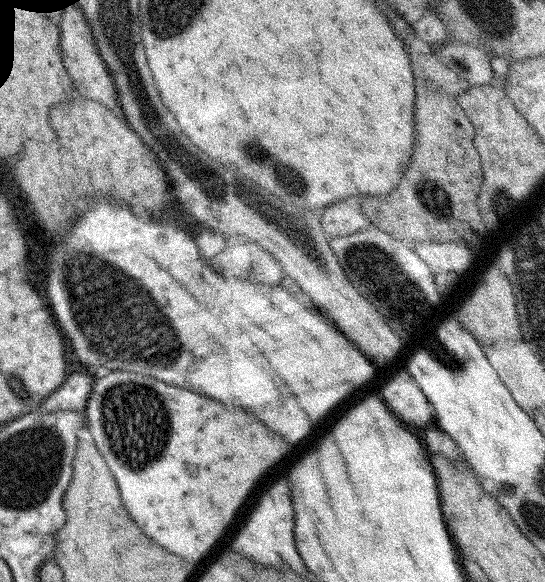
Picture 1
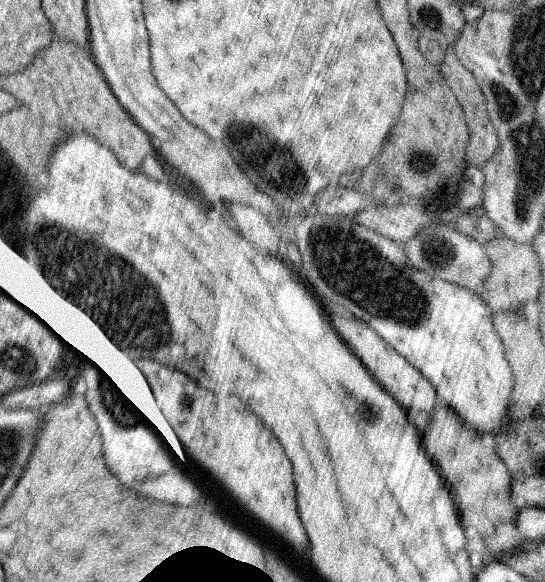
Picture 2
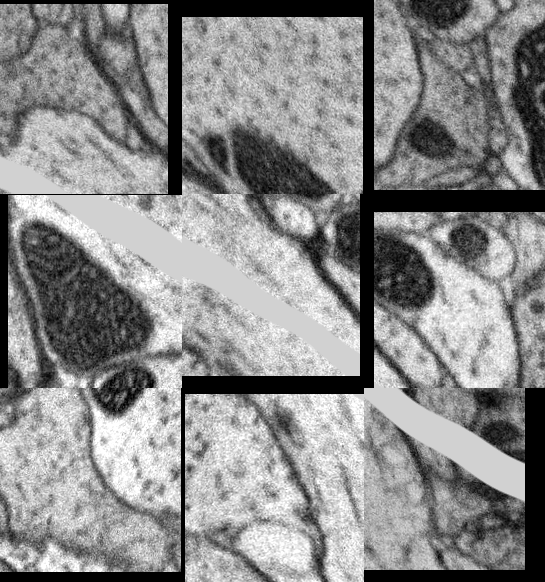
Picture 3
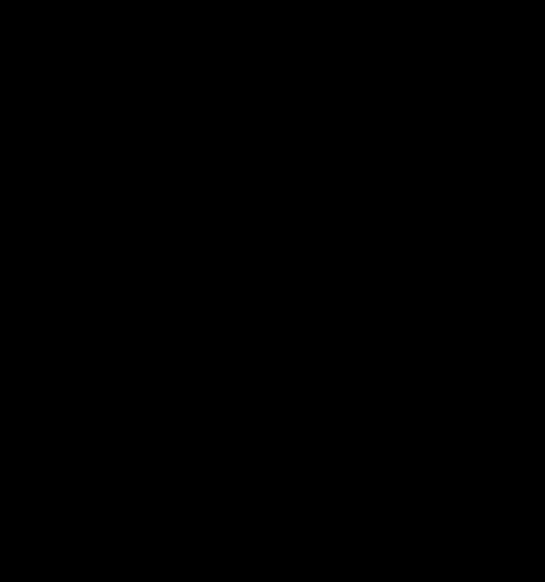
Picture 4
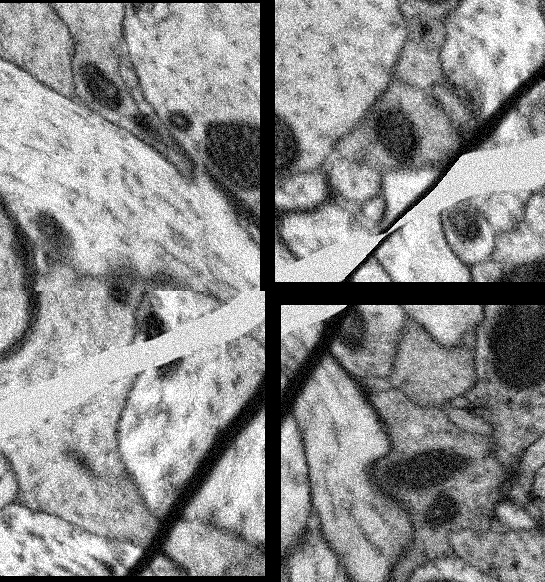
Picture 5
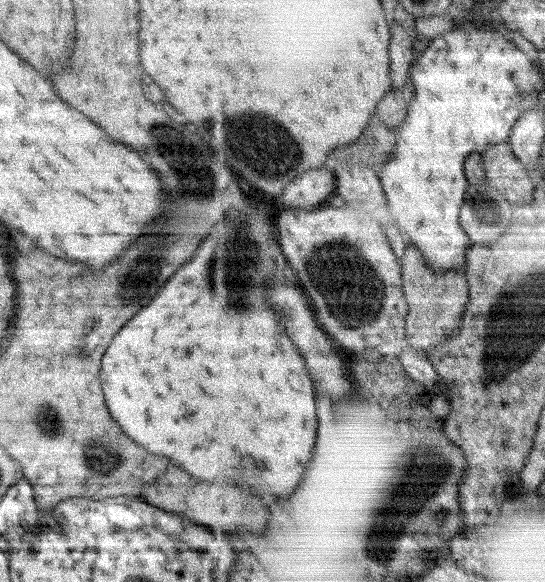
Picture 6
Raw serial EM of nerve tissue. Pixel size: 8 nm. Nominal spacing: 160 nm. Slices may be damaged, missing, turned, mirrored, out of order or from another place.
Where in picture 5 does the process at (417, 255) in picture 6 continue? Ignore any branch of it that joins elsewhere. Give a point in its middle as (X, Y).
(435, 375)

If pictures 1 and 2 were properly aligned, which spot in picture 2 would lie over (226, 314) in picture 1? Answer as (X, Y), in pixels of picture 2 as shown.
(214, 295)

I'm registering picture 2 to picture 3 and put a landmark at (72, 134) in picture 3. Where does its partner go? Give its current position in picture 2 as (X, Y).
(78, 134)

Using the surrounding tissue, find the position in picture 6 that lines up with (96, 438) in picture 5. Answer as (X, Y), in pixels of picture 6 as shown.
(82, 423)

